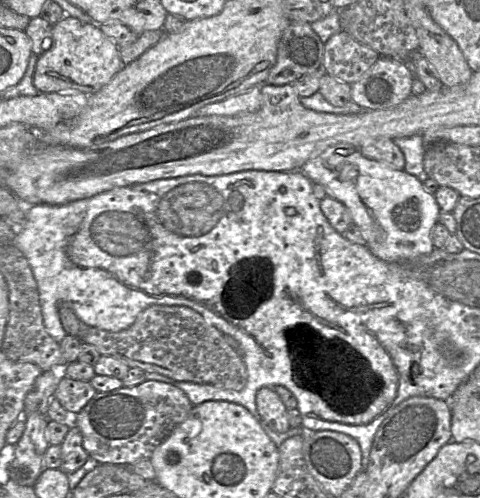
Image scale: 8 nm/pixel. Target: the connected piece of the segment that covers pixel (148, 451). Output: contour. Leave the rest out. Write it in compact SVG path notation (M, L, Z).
M146 380L143 383L133 386L133 387L121 387L115 389L113 391L108 392L97 392L88 402L87 404L81 409L81 411L71 416L71 420L69 424L73 424L77 426L82 434L83 437L83 448L89 454L89 458L94 463L108 463L108 464L115 464L115 465L130 465L134 462L148 458L150 459L154 449L160 445L169 435L170 433L181 423L183 422L186 417L188 416L189 412L193 408L191 401L189 400L188 396L185 394L183 390L180 388L164 383L161 381L154 381L154 380Z

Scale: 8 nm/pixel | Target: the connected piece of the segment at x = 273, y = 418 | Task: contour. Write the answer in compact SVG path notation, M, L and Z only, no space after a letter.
M262 387L256 393L256 407L260 416L277 432L286 432L290 425L288 409L271 387Z

